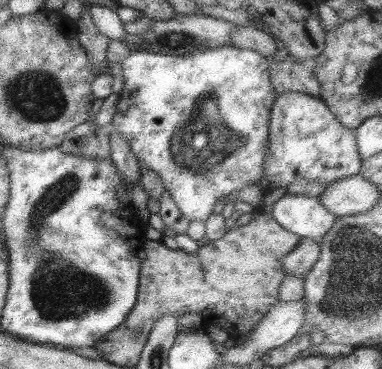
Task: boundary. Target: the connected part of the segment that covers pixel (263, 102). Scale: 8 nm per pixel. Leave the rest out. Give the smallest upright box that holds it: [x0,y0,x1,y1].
[107,45,337,244]

